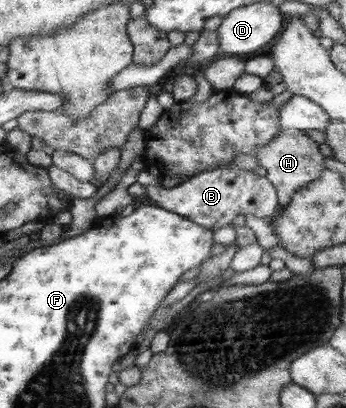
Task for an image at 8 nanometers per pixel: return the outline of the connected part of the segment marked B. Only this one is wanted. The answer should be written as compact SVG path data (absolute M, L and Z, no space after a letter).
M235 165L197 173L171 188L161 186L161 178L156 175L154 169L143 169L135 178L136 182L145 187L146 195L153 206L176 212L200 224L200 227L213 230L230 225L230 222L239 215L244 218L254 216L262 219L279 211L278 192L275 186L265 176L240 169Z

